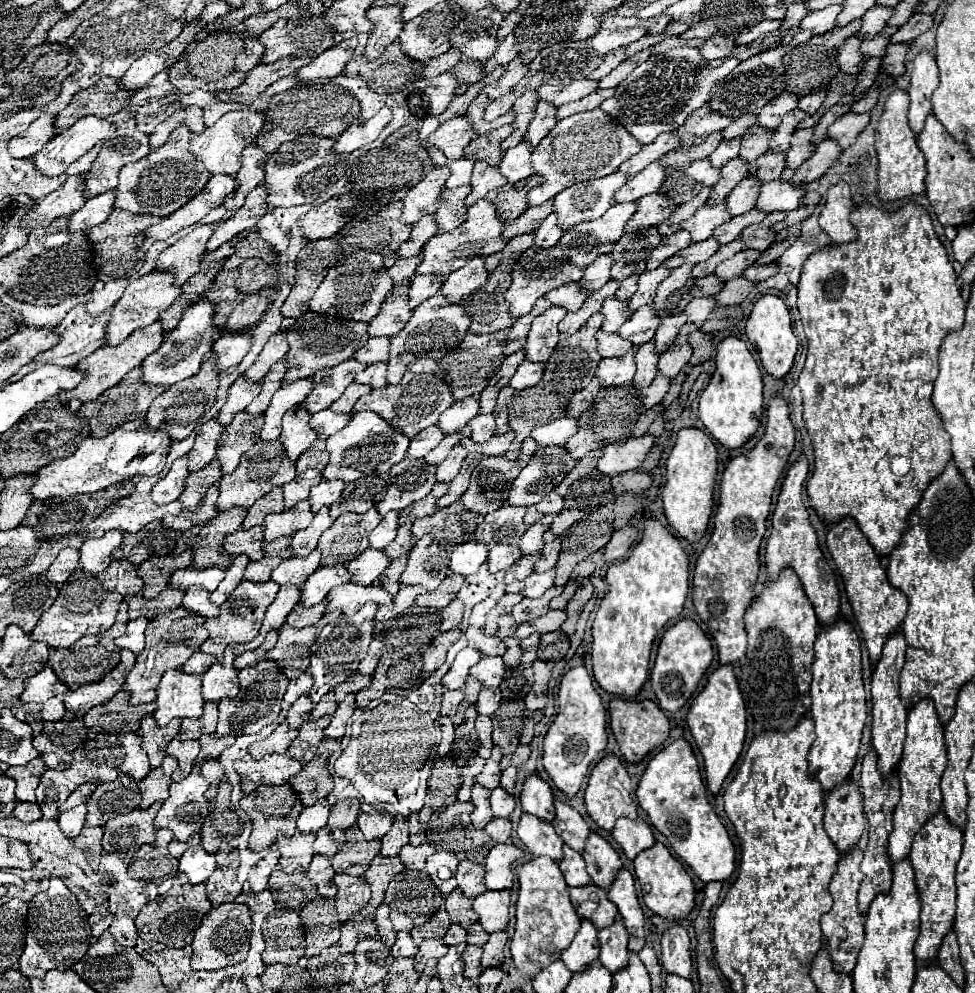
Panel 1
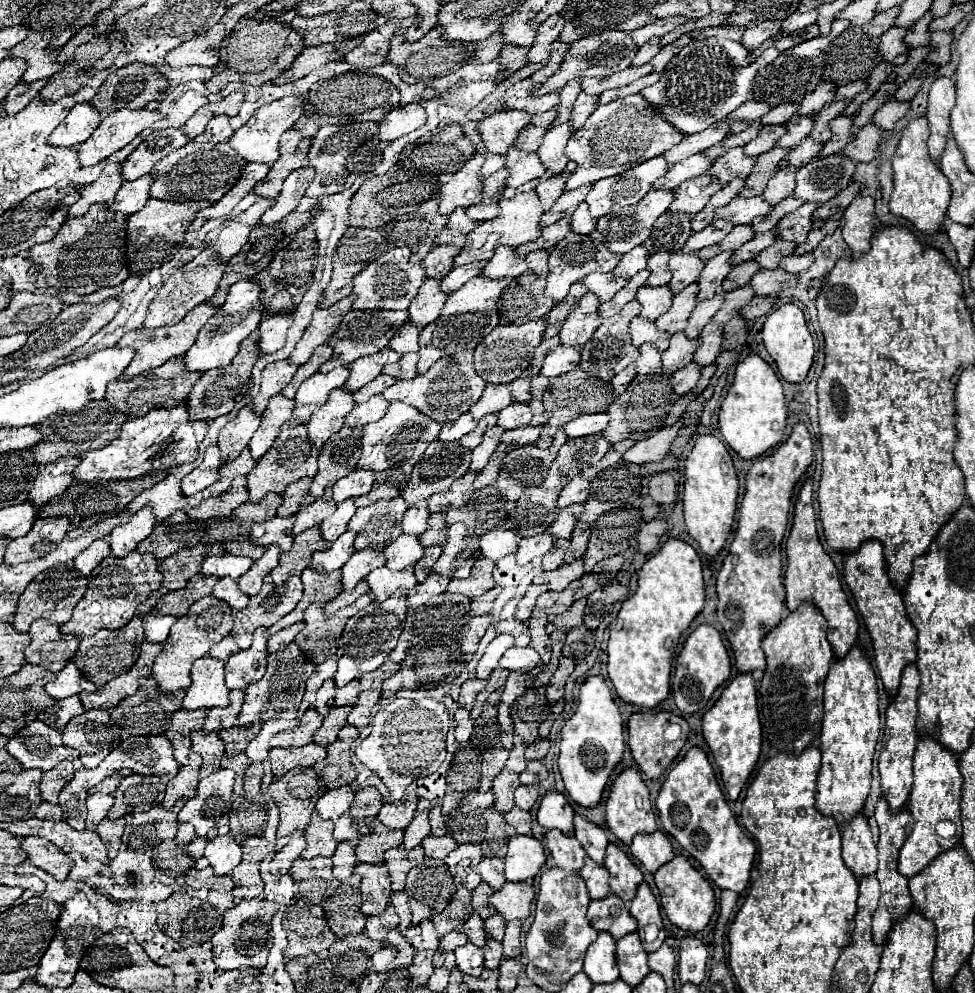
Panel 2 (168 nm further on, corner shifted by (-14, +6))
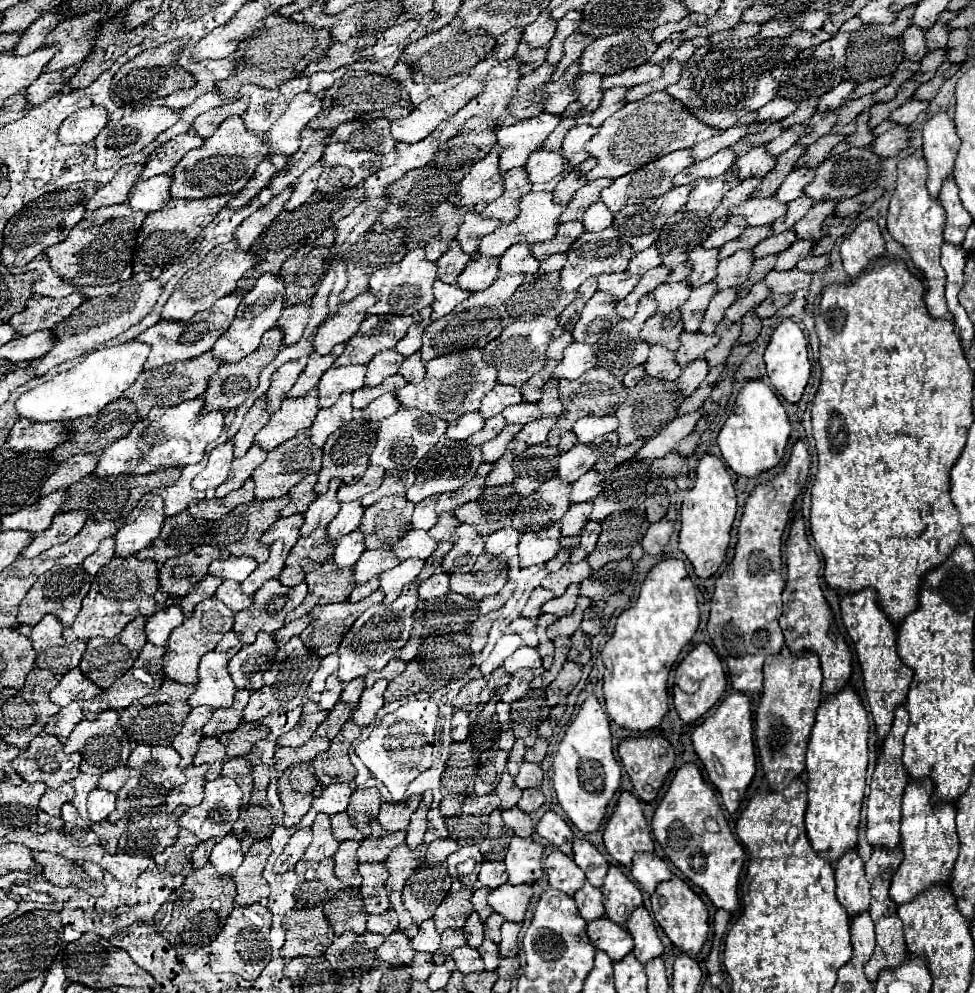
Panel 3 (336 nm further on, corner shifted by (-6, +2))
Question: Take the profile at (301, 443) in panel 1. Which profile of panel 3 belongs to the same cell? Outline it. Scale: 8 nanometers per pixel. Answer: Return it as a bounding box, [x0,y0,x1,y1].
[310,393,352,447]

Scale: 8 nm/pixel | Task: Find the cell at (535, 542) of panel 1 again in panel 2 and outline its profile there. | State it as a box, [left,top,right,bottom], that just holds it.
[550,503,584,539]

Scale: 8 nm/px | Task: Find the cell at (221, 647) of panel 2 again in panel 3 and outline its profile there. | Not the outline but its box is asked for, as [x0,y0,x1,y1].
[216,631,242,655]

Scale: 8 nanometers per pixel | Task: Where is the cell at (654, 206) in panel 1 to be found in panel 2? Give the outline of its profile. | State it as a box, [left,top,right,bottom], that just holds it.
[670,173,724,215]

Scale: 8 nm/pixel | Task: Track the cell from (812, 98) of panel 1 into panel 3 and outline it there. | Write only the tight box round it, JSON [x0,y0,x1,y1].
[850,77,890,99]

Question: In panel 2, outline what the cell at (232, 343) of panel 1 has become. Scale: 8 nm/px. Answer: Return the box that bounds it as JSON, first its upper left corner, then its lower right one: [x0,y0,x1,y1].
[260,313,292,353]

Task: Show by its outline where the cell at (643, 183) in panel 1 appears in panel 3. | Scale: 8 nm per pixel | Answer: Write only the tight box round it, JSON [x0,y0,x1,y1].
[674,149,736,185]

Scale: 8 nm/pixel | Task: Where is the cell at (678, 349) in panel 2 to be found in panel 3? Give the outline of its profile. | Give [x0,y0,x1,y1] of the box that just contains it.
[676,333,718,367]

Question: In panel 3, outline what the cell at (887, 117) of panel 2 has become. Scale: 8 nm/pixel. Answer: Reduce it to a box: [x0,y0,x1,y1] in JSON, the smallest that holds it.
[888,101,928,125]

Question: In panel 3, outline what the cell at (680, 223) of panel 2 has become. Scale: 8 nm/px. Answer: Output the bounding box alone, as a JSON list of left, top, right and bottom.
[654,213,714,283]

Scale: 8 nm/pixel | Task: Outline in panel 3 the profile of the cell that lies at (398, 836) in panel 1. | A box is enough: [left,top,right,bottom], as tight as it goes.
[406,795,432,849]

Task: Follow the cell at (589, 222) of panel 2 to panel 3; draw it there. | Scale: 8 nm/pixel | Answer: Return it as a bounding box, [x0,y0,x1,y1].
[584,201,614,231]

